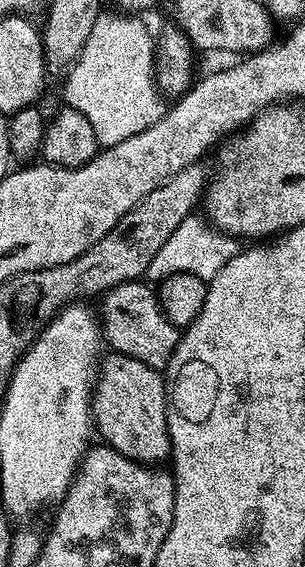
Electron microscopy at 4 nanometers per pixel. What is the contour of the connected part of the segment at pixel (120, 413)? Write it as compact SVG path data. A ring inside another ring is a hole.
M129 356L103 357L92 393L95 431L107 447L145 466L156 466L172 454L168 433L168 384L157 369Z

